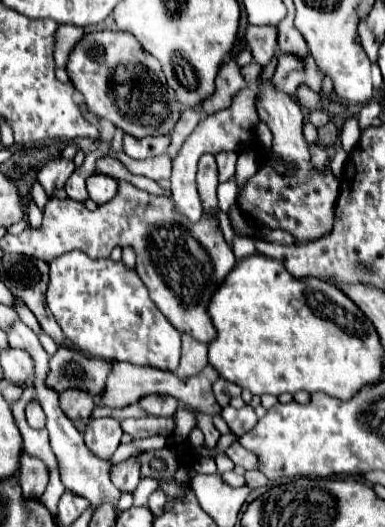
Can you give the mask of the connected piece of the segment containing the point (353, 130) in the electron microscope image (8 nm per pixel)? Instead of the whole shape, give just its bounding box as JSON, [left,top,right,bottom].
[341,115,361,153]

